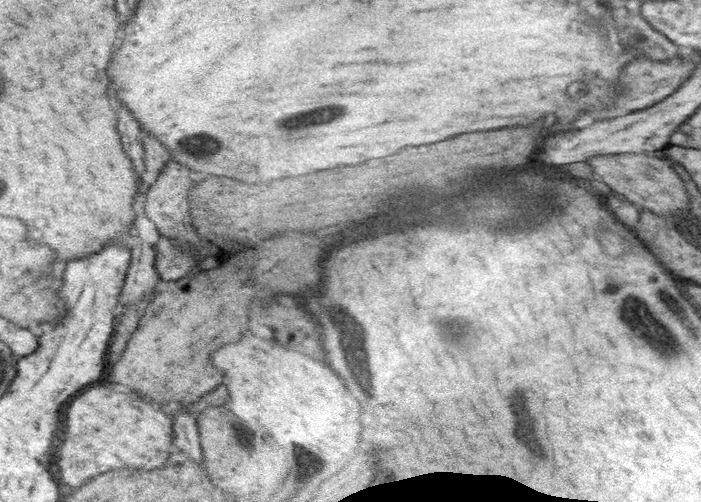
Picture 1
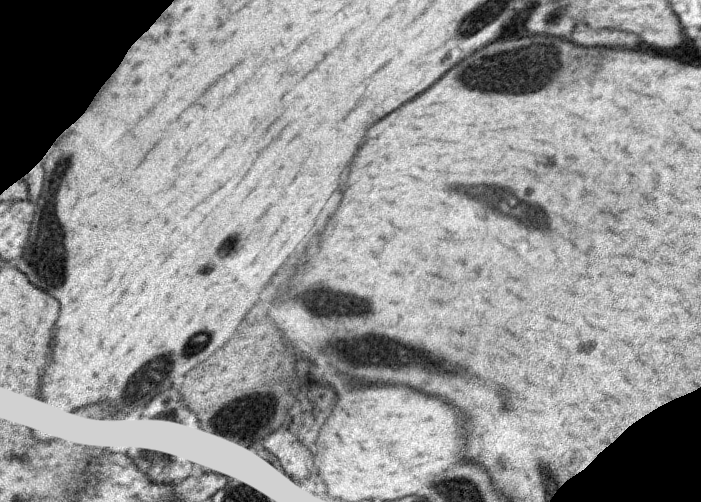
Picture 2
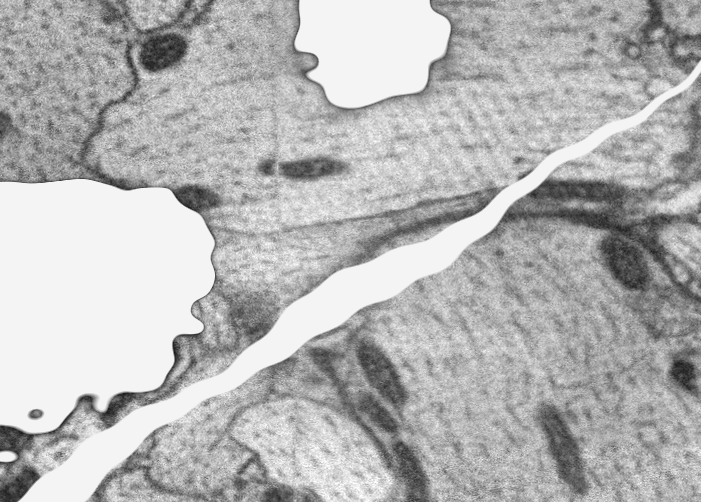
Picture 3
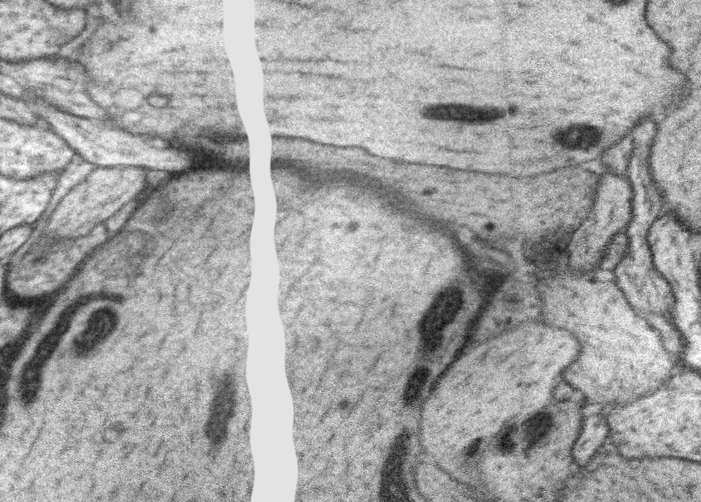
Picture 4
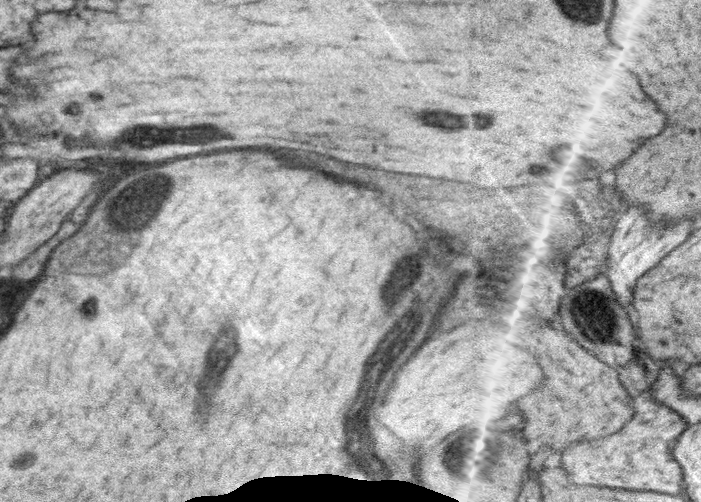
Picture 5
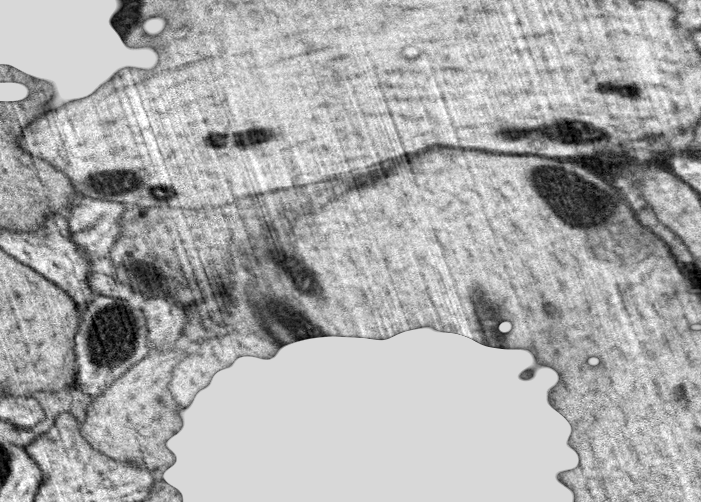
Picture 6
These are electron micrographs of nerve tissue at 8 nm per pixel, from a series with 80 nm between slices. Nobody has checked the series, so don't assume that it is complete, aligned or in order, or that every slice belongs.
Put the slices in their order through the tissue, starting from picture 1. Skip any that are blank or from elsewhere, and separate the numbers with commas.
1, 4, 3, 5, 6, 2

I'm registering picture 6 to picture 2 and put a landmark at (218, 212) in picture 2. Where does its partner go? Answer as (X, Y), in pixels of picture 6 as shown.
(269, 105)

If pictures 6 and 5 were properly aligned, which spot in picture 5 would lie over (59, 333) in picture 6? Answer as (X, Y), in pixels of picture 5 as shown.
(650, 313)

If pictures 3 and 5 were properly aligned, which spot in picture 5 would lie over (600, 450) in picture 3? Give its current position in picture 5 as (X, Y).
(175, 389)

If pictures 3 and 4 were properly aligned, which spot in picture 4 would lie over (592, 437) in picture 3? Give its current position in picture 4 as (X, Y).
(195, 377)

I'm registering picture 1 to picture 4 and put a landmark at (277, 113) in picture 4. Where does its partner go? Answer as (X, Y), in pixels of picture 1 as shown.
(485, 110)

